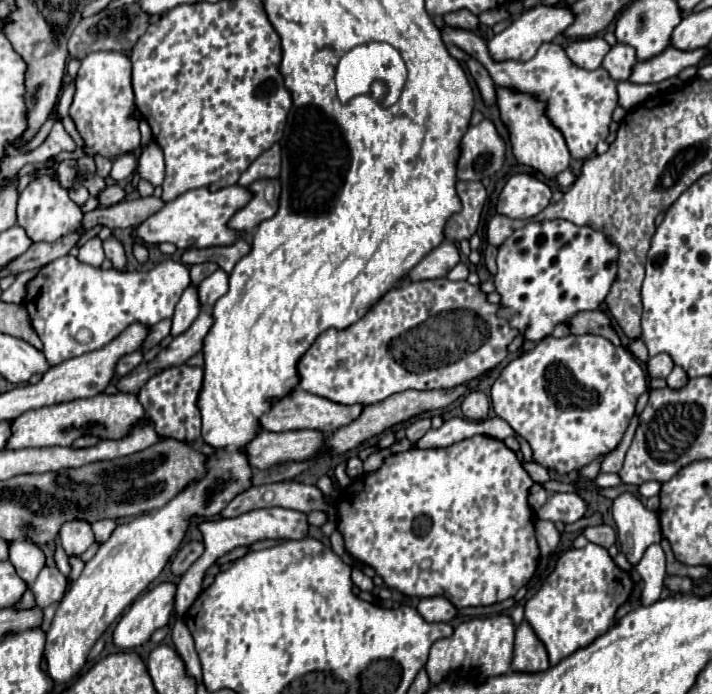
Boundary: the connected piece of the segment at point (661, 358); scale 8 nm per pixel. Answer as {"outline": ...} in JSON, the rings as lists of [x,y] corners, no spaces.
{"outline":[[[659,353],[659,355],[651,357],[645,367],[647,367],[647,373],[649,373],[651,379],[657,379],[657,377],[665,379],[673,369],[673,361],[671,361],[671,357],[667,353]]]}

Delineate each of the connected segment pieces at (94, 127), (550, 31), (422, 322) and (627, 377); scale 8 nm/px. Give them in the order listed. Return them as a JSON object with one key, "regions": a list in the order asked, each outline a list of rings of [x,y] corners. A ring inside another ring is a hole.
{"regions":[[[[97,51],[81,61],[75,95],[69,109],[87,155],[103,155],[111,161],[141,145],[139,119],[135,119],[135,99],[131,89],[131,61],[127,55],[117,51]]],[[[535,7],[535,9],[529,9],[525,11],[523,15],[519,15],[517,19],[513,19],[513,23],[501,31],[499,35],[495,35],[489,43],[487,43],[487,49],[491,51],[491,59],[515,59],[515,61],[527,61],[531,59],[537,49],[543,45],[543,43],[549,43],[553,41],[557,35],[561,35],[561,31],[565,31],[569,25],[573,23],[573,13],[569,11],[569,7]]],[[[433,279],[433,281],[417,281],[417,283],[407,283],[403,287],[397,287],[397,289],[391,289],[363,319],[359,319],[355,325],[343,329],[343,331],[337,331],[337,329],[329,329],[325,331],[323,335],[319,335],[319,339],[311,345],[311,349],[303,355],[303,359],[299,361],[299,377],[301,377],[301,383],[299,387],[309,391],[309,393],[315,393],[315,395],[321,395],[321,397],[327,397],[335,403],[343,403],[343,405],[353,405],[353,403],[361,403],[361,405],[373,405],[373,403],[379,403],[383,399],[387,399],[389,395],[393,393],[399,393],[399,391],[407,391],[407,389],[441,389],[441,387],[455,387],[455,385],[461,385],[461,383],[467,383],[475,377],[479,377],[481,373],[485,373],[487,369],[499,365],[505,357],[507,357],[507,347],[509,343],[519,335],[519,331],[515,331],[507,319],[499,317],[499,305],[495,303],[489,303],[487,301],[487,295],[481,291],[479,285],[471,285],[469,281],[449,281],[449,279]]],[[[567,335],[561,339],[547,337],[533,351],[513,359],[499,375],[491,389],[493,411],[505,419],[533,449],[533,459],[559,473],[579,471],[597,455],[611,453],[623,439],[635,413],[635,403],[647,391],[647,377],[633,355],[615,347],[609,339],[597,335]]]]}

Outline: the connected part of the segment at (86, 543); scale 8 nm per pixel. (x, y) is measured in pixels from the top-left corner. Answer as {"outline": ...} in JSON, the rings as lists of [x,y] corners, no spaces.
{"outline":[[[69,521],[61,527],[61,545],[67,555],[81,555],[93,545],[93,531],[87,521]]]}

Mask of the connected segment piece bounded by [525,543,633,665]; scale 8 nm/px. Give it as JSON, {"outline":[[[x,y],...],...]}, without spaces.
{"outline":[[[589,543],[583,549],[569,549],[557,557],[555,569],[541,581],[539,591],[525,603],[525,619],[535,635],[543,641],[551,665],[559,663],[567,655],[573,655],[579,647],[587,647],[591,639],[597,639],[611,627],[615,611],[629,599],[633,581],[629,573],[621,571],[607,549]]]}

